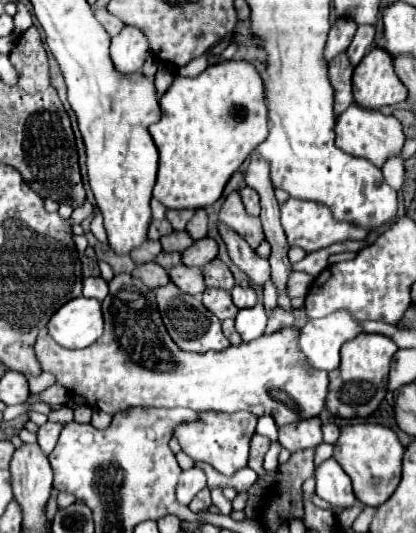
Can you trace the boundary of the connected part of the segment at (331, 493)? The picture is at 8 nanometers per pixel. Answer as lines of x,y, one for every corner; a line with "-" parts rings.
329,458
317,466
315,480
317,480
317,496
327,500
329,504
339,508
351,508
357,504
351,480
335,458

